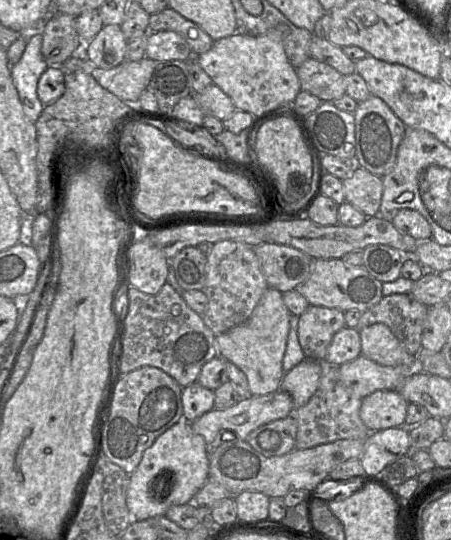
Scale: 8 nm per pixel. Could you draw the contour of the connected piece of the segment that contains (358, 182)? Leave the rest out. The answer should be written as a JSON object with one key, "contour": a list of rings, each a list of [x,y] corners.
{"contour":[[[359,167],[342,182],[346,202],[359,209],[367,218],[379,214],[383,194],[382,177]]]}

